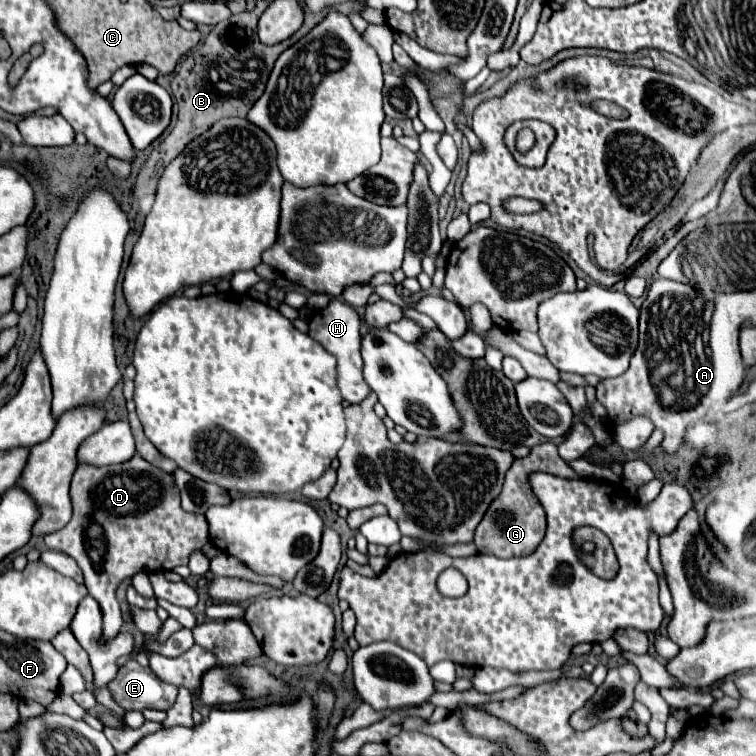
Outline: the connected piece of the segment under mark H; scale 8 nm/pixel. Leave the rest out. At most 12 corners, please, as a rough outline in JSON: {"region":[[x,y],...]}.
{"region":[[333,298],[309,336],[337,358],[343,400],[371,394],[361,374],[359,314]]}

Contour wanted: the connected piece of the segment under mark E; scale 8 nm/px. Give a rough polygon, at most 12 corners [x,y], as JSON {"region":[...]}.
{"region":[[132,660],[107,685],[129,710],[169,710],[177,686]]}

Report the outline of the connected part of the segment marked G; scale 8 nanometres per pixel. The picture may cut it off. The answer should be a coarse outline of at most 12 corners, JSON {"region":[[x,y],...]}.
{"region":[[553,442],[507,470],[475,532],[479,554],[529,556],[543,508],[529,472],[577,480]]}

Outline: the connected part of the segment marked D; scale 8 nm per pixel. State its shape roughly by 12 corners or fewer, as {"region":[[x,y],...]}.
{"region":[[139,454],[79,466],[73,516],[45,536],[121,630],[133,574],[187,564],[207,520]]}

